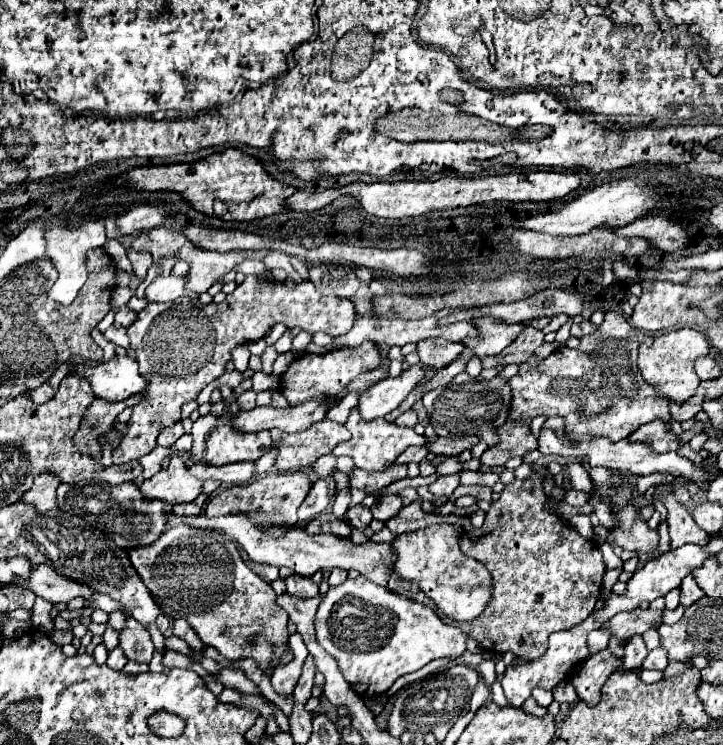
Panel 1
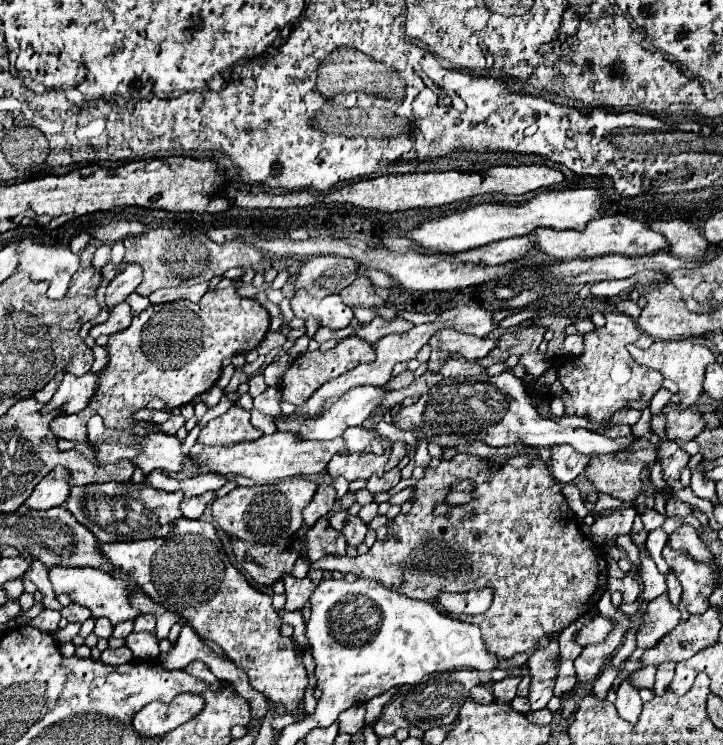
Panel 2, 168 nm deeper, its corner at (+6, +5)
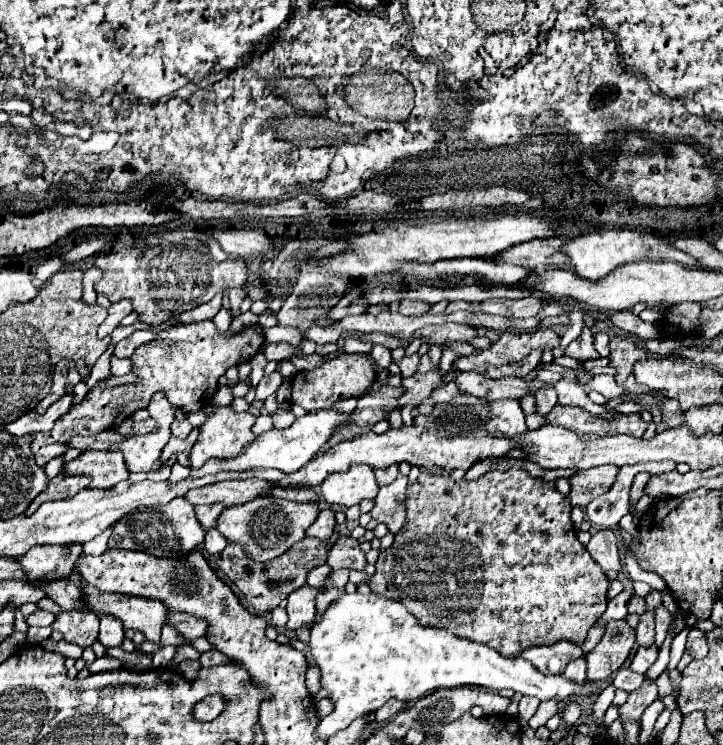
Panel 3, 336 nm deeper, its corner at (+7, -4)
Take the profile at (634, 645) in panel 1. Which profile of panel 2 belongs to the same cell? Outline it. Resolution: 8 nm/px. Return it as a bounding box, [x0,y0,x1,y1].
[615,680,643,724]

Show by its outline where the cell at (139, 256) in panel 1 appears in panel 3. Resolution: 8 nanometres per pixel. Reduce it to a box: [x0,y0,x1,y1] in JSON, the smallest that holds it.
[98,299,132,337]

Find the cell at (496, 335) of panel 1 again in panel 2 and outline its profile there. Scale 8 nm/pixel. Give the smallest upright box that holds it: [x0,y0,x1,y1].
[427,330,497,374]

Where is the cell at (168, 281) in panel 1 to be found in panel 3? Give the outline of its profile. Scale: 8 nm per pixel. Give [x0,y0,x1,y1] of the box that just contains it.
[176,295,222,323]

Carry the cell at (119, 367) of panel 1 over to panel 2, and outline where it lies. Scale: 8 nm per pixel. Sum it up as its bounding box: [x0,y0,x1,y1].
[41,372,99,414]

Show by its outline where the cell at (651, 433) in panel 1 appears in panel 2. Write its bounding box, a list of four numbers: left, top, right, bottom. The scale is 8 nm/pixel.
[667,404,705,442]

